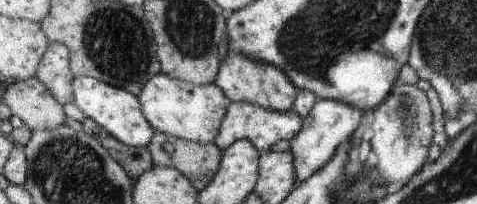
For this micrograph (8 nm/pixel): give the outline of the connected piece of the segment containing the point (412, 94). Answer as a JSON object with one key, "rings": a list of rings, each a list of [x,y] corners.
{"rings":[[[395,83],[391,89],[390,95],[376,109],[373,109],[372,117],[374,121],[371,124],[372,139],[371,145],[371,161],[373,165],[380,171],[378,175],[386,181],[386,183],[404,183],[422,169],[422,165],[427,163],[429,157],[429,147],[432,143],[432,110],[426,92],[419,89],[416,85]]]}

